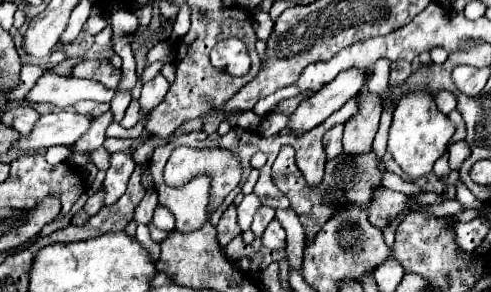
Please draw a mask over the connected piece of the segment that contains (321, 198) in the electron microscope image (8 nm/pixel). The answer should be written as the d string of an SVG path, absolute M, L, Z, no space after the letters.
M284 147L272 165L272 181L290 199L292 209L296 211L296 215L306 231L306 243L310 243L316 237L316 233L322 229L322 225L336 213L338 207L358 205L364 211L368 209L368 205L372 201L372 193L378 187L382 187L382 169L386 169L386 165L376 157L374 151L366 153L366 157L346 157L346 153L342 153L342 157L326 161L326 175L320 185L306 187L302 173L296 169L292 149Z

